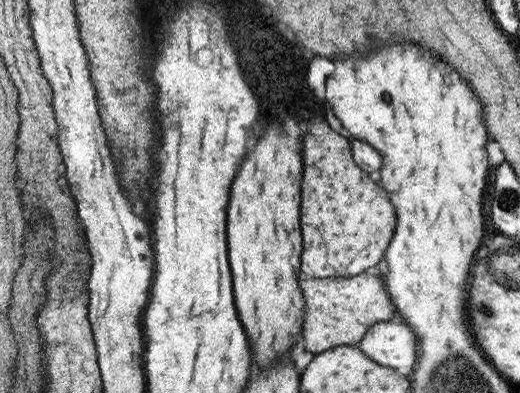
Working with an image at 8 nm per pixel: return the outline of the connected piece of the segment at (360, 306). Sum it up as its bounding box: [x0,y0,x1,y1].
[302,273,398,353]

